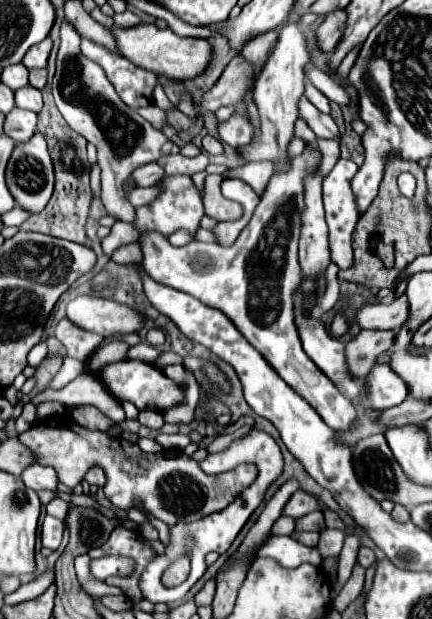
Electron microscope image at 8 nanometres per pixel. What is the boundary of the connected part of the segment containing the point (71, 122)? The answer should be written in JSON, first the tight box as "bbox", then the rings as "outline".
{"bbox":[52,20,168,222],"outline":[[[62,20],[60,28],[60,48],[56,74],[52,80],[52,96],[68,126],[98,148],[98,164],[102,168],[100,198],[108,214],[122,222],[132,222],[134,206],[130,202],[124,202],[120,186],[138,166],[142,166],[144,162],[156,162],[162,154],[166,154],[164,144],[168,144],[168,138],[148,120],[144,120],[136,110],[128,108],[122,102],[110,80],[106,78],[102,66],[80,52],[80,34],[68,20]]]}

